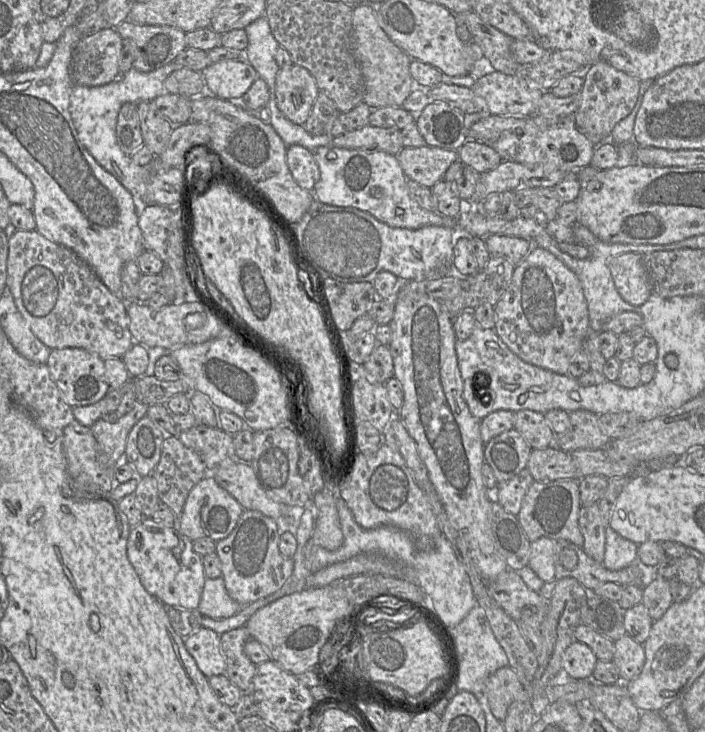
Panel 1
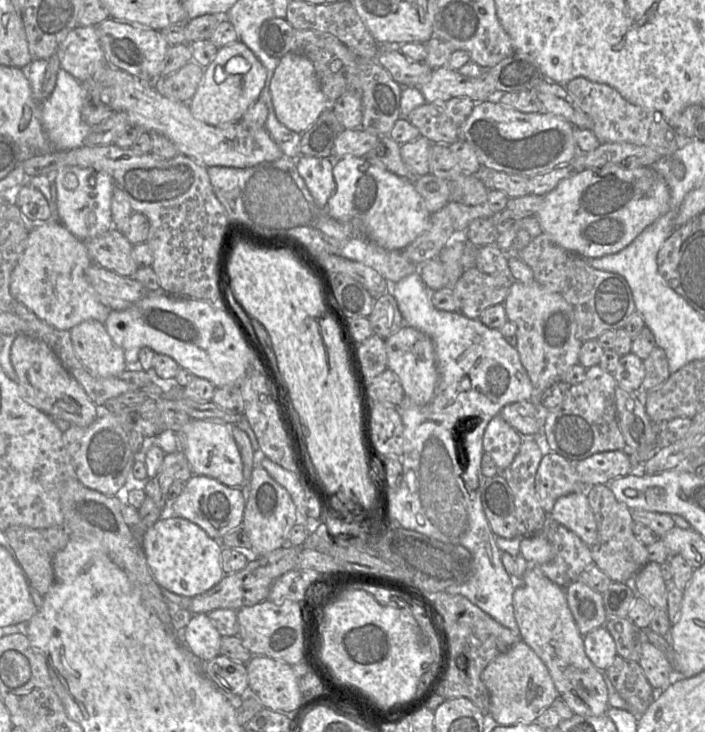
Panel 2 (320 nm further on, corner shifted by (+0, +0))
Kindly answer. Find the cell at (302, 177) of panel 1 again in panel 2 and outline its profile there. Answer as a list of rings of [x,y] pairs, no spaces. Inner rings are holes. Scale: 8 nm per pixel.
[[[299,156],[296,165],[316,204],[326,207],[336,188],[333,177],[334,159]]]

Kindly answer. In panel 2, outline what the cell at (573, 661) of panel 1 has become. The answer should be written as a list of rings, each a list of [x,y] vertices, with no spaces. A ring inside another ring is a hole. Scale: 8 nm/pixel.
[[[605,626],[584,636],[584,649],[593,665],[601,672],[606,672],[617,656],[615,641]]]

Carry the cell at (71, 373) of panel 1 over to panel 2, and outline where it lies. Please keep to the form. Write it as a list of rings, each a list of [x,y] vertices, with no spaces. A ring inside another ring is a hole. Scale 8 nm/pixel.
[[[87,320],[70,333],[77,357],[92,376],[107,378],[126,370],[124,352],[112,341],[105,324]]]

